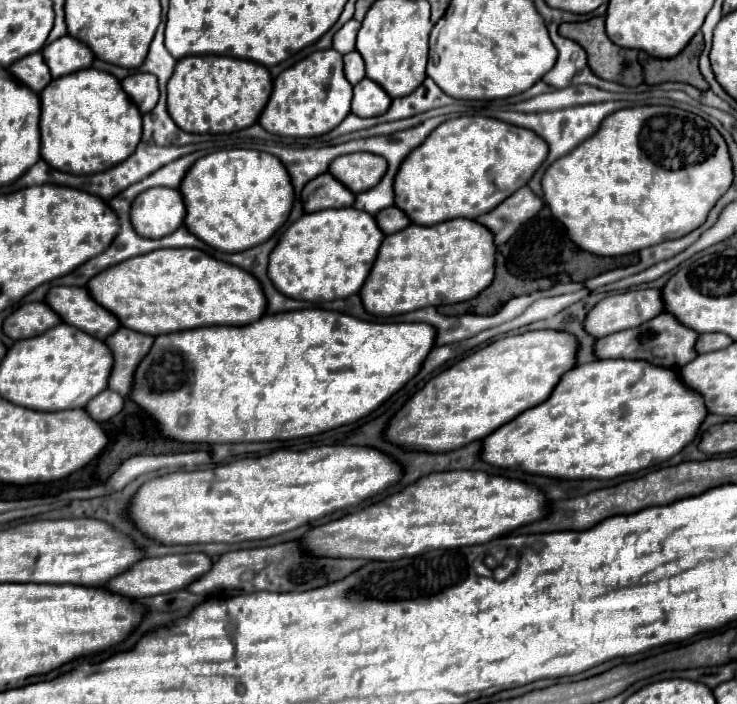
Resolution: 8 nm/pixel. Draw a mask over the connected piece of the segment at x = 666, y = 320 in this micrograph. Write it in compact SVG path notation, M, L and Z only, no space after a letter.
M662 313L660 317L654 317L652 321L646 321L644 325L636 329L626 329L626 331L612 333L612 335L598 339L596 353L600 359L618 359L618 357L620 359L644 359L648 363L682 369L684 365L688 365L690 361L698 357L698 351L694 349L698 337L700 335L694 329L688 329L686 325L676 321L674 315Z

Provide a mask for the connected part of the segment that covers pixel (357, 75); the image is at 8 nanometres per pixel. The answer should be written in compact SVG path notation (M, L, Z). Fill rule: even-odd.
M358 51L344 55L344 73L352 85L360 83L366 77L366 65L364 65L364 59Z

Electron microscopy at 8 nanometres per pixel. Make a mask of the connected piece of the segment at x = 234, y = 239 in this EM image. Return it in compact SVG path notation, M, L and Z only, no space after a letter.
M230 149L230 151L216 151L202 159L198 159L190 171L186 173L180 193L186 205L186 227L190 233L200 237L214 249L226 253L246 251L254 245L268 241L288 219L292 205L294 205L294 187L292 179L282 165L282 161L270 153L254 151L254 149Z

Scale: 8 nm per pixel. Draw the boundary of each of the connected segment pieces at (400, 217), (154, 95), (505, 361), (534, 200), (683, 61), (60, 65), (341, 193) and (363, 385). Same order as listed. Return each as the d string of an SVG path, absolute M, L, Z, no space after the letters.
M396 205L388 207L388 209L382 209L378 215L376 215L376 221L380 225L380 229L388 235L388 233L396 233L400 229L406 229L408 225L412 225L412 221L408 219L408 215L398 209Z
M134 73L122 81L124 91L132 97L142 113L148 113L156 107L158 101L158 83L152 73Z
M528 331L468 355L426 383L388 423L384 437L408 449L442 453L480 441L522 411L544 403L564 373L576 367L578 339L568 331Z
M530 187L518 189L508 197L508 201L502 201L492 213L480 215L476 221L486 225L494 233L494 243L502 245L506 243L528 219L536 217L536 213L542 209L544 201L532 193Z
M698 37L692 39L692 43L672 59L654 59L654 57L646 59L644 81L648 85L658 85L664 81L682 81L698 87L700 91L706 91L710 85L706 83L706 79L698 69L698 49L696 49L702 45L704 43Z
M64 35L54 43L46 45L42 49L42 55L54 79L80 69L88 69L92 67L92 61L94 61L94 53L88 49L88 45L84 45L82 41L76 41L70 35Z
M322 173L320 177L312 179L304 187L302 203L304 203L306 213L330 209L330 207L352 207L354 193L330 173Z
M300 309L300 311L274 313L274 315L266 313L256 323L244 327L198 327L192 331L158 335L148 357L140 363L136 371L132 401L144 407L160 423L160 429L166 437L180 439L186 443L246 443L246 441L288 441L288 439L312 437L336 429L340 425L354 423L370 415L372 411L376 411L384 401L388 401L412 377L418 375L428 353L434 349L434 343L436 343L436 329L432 329L432 325L428 323L372 323L346 313L326 311L326 309Z

